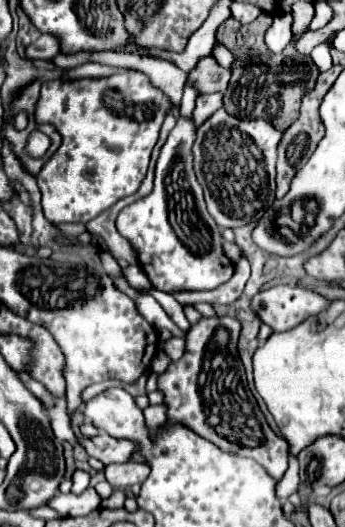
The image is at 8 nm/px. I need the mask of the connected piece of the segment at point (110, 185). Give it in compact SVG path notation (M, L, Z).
M135 70L109 78L55 79L44 82L41 85L39 102L35 104L35 122L51 124L63 136L61 148L37 174L37 182L43 194L45 218L53 224L87 224L121 198L137 192L147 174L147 164L151 158L151 150L157 142L159 128L171 106L173 104L170 99L161 90L157 90L143 72Z

